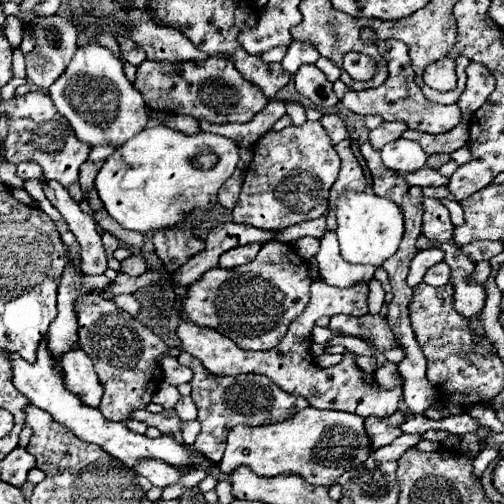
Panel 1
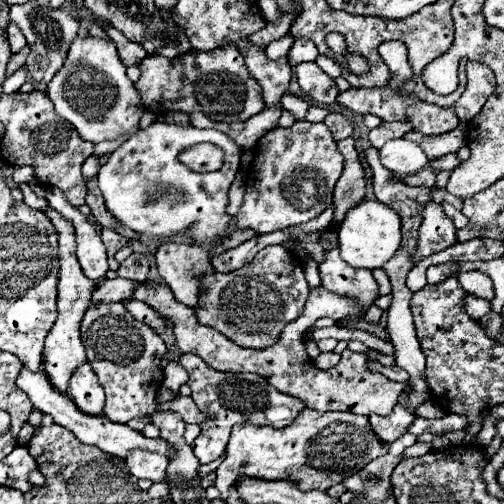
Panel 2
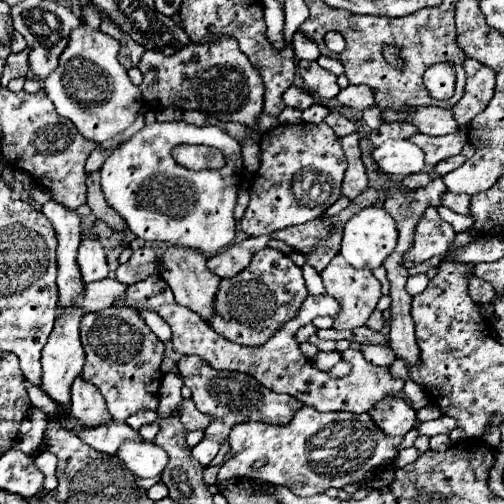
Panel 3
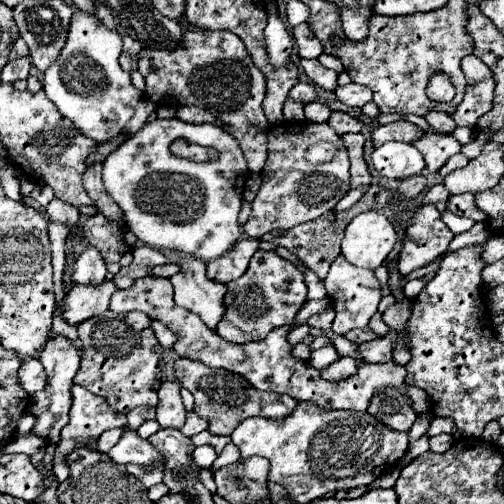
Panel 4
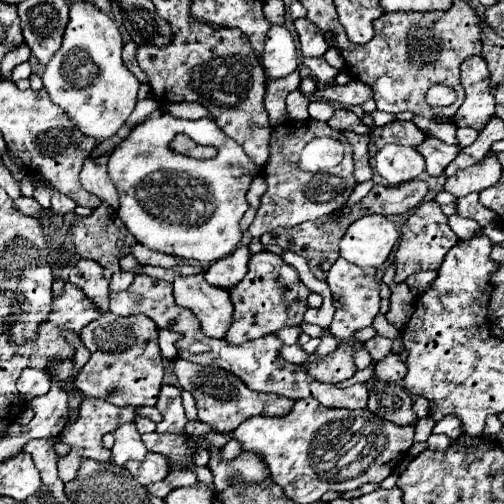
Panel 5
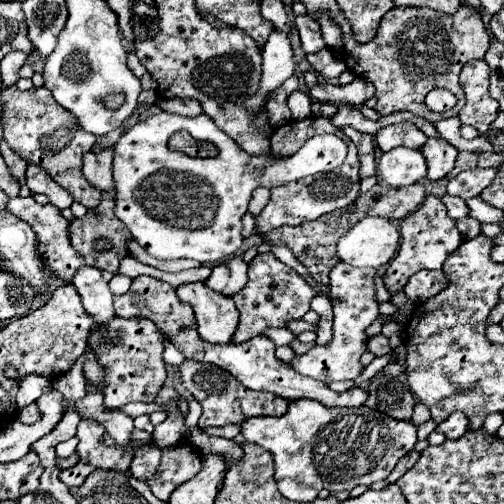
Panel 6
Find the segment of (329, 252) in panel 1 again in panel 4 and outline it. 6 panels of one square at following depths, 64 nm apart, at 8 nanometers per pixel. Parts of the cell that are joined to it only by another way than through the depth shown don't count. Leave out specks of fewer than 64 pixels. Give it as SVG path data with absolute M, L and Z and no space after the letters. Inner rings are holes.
M338 256L332 262L328 276L324 278L324 286L326 286L328 298L334 300L334 306L336 306L336 318L332 324L334 334L346 334L352 328L364 328L368 324L368 320L372 318L372 314L376 314L378 302L382 298L380 282L374 276L374 270L356 268L348 260L344 260L344 256Z

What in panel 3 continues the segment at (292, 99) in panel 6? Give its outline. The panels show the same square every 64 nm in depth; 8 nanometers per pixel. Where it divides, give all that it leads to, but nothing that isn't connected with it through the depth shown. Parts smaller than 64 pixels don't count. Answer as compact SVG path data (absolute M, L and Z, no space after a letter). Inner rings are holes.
M284 108L284 112L278 116L280 124L298 124L302 122L302 112L294 110L294 108Z

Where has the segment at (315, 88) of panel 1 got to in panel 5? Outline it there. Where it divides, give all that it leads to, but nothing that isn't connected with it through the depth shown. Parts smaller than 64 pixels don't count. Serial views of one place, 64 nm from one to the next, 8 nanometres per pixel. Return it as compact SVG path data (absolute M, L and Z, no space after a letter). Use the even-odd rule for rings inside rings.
M304 58L304 64L310 68L314 80L320 82L320 84L324 84L324 86L332 84L334 78L336 78L336 74L338 74L338 70L334 70L332 66L328 66L324 62L324 58Z

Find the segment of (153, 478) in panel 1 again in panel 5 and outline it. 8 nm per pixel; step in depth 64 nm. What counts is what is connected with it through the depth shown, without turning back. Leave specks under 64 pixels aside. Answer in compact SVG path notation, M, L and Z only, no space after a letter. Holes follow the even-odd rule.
M132 422L116 428L114 436L116 436L116 444L110 450L114 464L124 466L128 460L142 462L150 454L148 448L144 446L144 442L142 442L136 426Z

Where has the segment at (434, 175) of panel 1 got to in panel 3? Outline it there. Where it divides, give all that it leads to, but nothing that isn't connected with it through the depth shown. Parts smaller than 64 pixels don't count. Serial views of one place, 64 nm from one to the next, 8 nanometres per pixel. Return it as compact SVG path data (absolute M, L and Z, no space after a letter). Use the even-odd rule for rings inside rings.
M420 172L420 174L412 174L412 176L406 176L404 180L402 180L402 186L406 188L406 190L414 190L414 188L424 188L424 186L428 186L430 184L430 172Z

